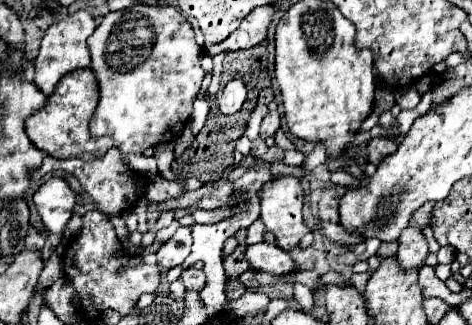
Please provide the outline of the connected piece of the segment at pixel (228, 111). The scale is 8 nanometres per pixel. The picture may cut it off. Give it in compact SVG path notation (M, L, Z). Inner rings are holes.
M232 79L224 85L224 89L218 95L218 109L224 115L232 115L240 111L242 103L246 101L246 87L240 79Z

